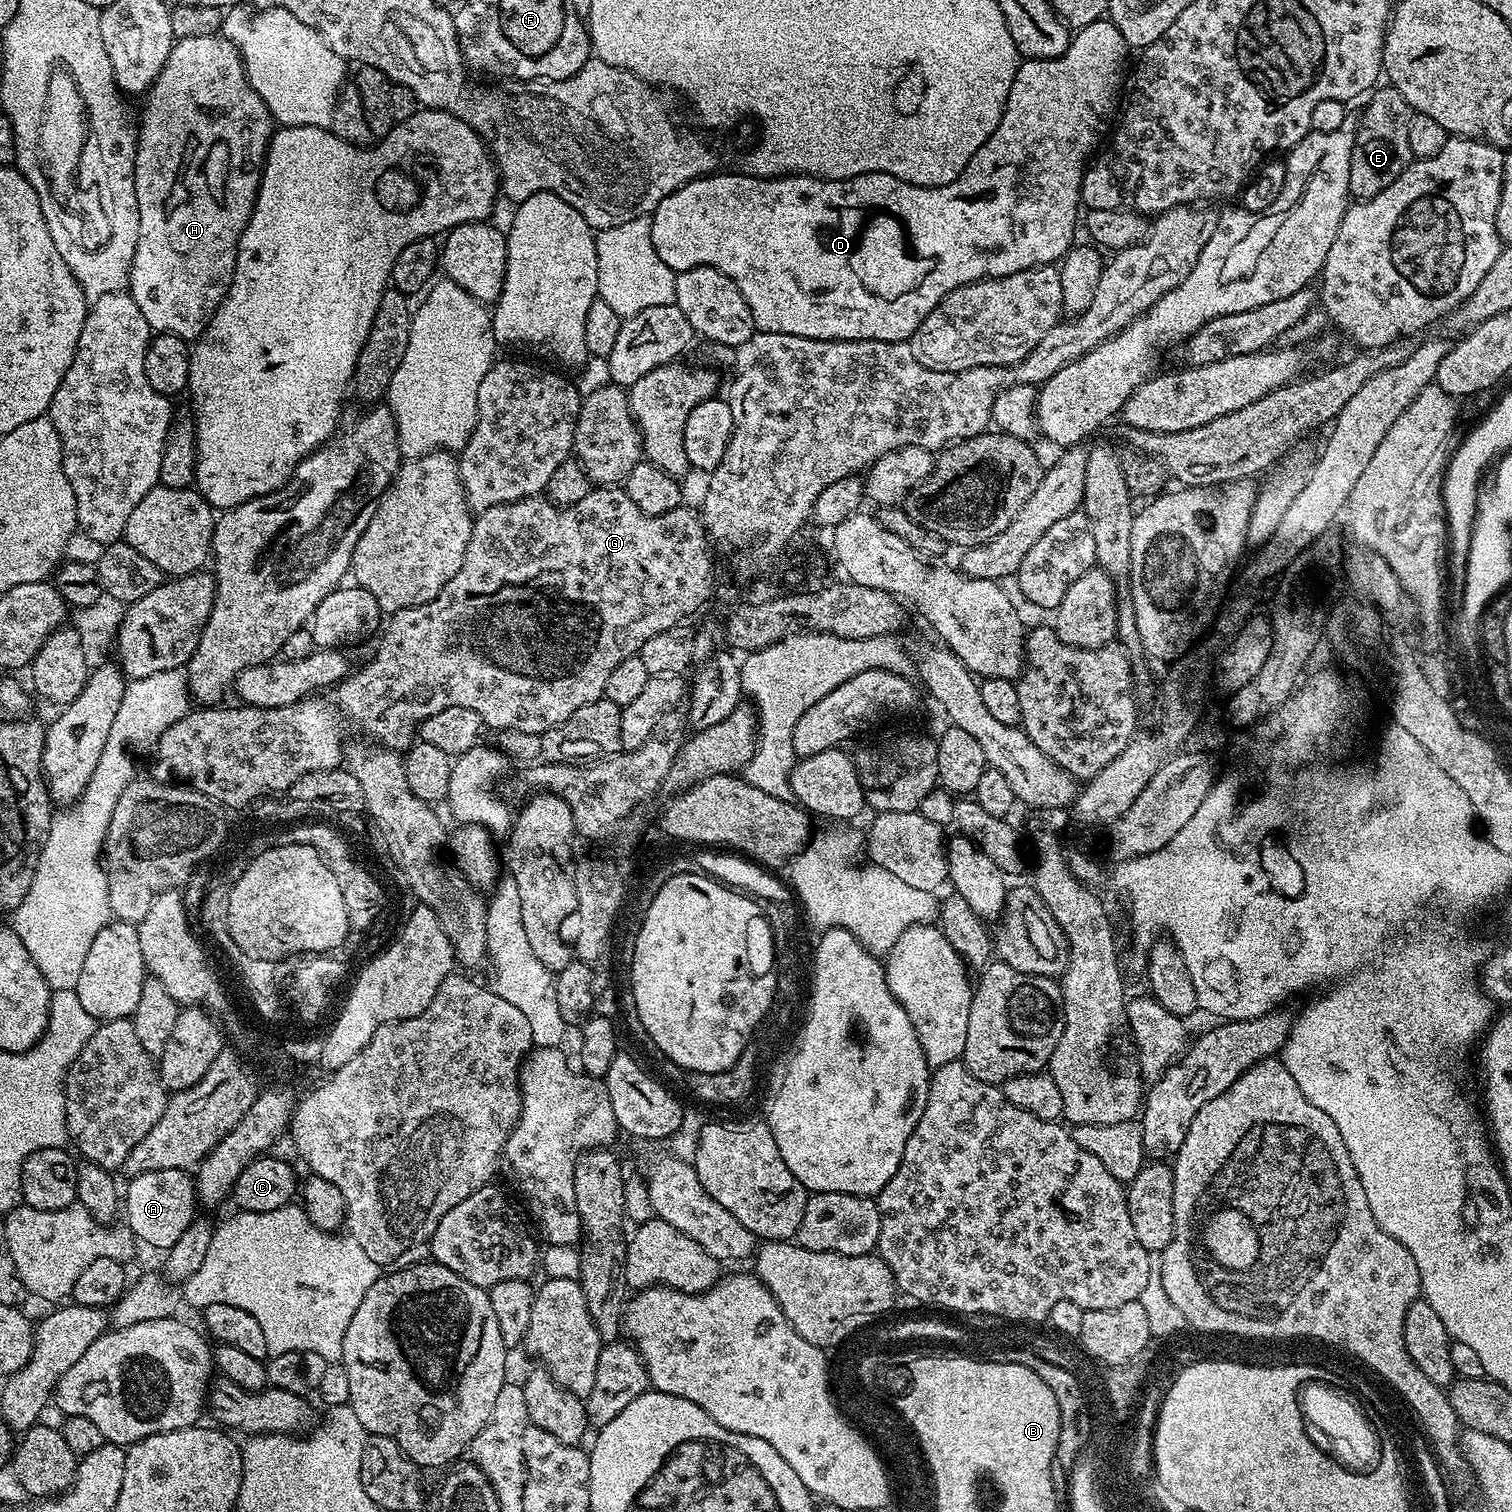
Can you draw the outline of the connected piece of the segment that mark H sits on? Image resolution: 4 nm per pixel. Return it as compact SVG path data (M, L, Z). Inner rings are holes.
M202 34L200 37L182 37L177 39L170 50L170 58L166 58L166 66L162 66L162 70L158 74L158 78L148 89L143 97L144 109L140 112L140 132L136 136L136 157L134 158L134 190L138 198L138 246L134 250L134 262L132 269L128 275L127 291L134 298L134 302L138 302L138 310L142 310L142 318L146 318L146 322L152 327L153 333L174 334L178 338L189 342L195 341L197 336L204 333L204 325L207 324L210 317L216 313L216 308L224 300L224 296L228 293L228 288L232 285L232 276L236 273L236 255L238 254L238 242L242 238L242 230L246 230L246 222L250 218L250 214L254 210L254 202L256 195L260 189L260 174L264 166L264 157L268 155L268 141L272 139L274 131L274 121L270 113L266 110L266 102L262 102L262 98L258 98L258 94L254 94L254 90L248 85L248 80L244 76L244 63L240 60L240 51L235 48L232 43L225 40L223 35Z

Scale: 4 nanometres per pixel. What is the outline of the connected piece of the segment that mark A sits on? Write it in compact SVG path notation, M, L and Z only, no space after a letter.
M150 1170L146 1174L138 1174L127 1181L128 1189L122 1192L122 1216L141 1245L149 1244L152 1248L169 1250L178 1238L192 1226L197 1215L196 1181L185 1170Z

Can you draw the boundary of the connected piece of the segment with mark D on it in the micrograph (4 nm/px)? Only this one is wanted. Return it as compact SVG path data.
M1101 18L1079 29L1069 39L1068 49L1058 58L1024 60L1014 74L1014 86L1010 86L1010 98L1006 98L1006 106L998 122L998 130L994 130L994 134L990 134L988 141L976 151L974 158L970 158L962 174L958 174L958 178L946 186L915 188L912 184L881 172L862 174L849 180L823 180L821 176L799 174L765 178L741 174L739 171L738 173L721 171L719 174L709 174L699 176L696 180L689 180L687 184L683 184L678 190L662 198L662 202L658 202L658 206L650 213L654 250L658 258L662 258L662 262L666 262L666 266L670 266L670 270L674 273L682 273L692 267L714 267L721 274L728 275L734 285L738 286L738 290L746 300L746 305L750 306L755 327L761 332L794 334L815 340L877 340L895 344L911 341L912 335L916 333L918 326L922 326L930 310L934 310L934 306L938 306L941 298L953 292L955 288L979 280L993 280L1006 274L1018 274L1018 270L1028 270L1034 266L1056 264L1067 254L1077 239L1078 217L1082 212L1080 180L1084 176L1086 167L1084 156L1091 157L1092 148L1101 147L1113 123L1114 113L1117 111L1116 99L1120 96L1120 87L1123 84L1125 87L1126 84L1124 63L1127 62L1128 55L1130 55L1128 43L1126 38L1122 38L1118 26L1114 26L1107 18Z

